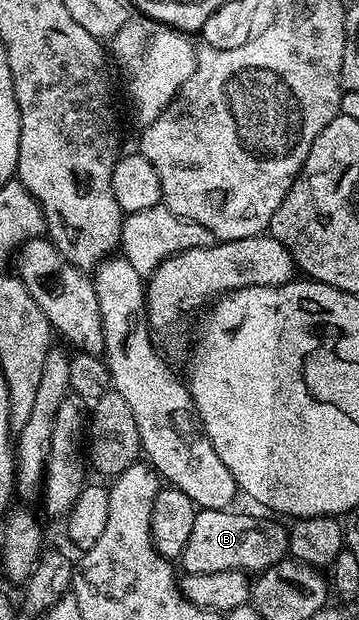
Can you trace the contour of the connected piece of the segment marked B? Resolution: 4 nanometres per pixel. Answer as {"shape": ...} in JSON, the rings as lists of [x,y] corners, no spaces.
{"shape":[[[230,508],[201,509],[195,511],[192,522],[192,534],[188,537],[188,546],[184,546],[180,557],[181,571],[186,574],[220,574],[224,570],[236,570],[247,574],[264,572],[288,556],[287,529],[277,524],[279,521],[261,520],[258,516],[249,516],[246,512],[234,512]]]}

